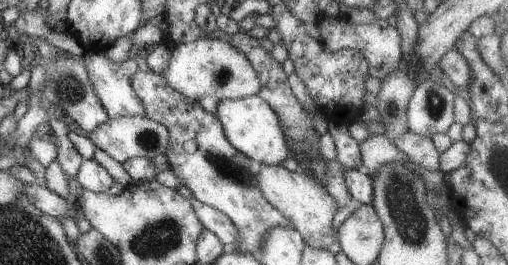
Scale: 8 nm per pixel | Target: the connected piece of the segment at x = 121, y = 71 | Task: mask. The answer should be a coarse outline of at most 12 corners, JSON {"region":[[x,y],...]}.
{"region":[[89,51],[86,73],[109,118],[147,117],[134,62]]}

